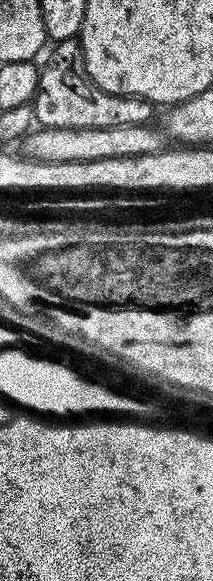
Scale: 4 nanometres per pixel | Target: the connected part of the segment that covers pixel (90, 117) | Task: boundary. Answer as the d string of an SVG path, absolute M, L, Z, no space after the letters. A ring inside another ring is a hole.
M81 40L60 41L53 48L49 50L50 58L41 62L38 90L32 102L34 120L41 128L112 128L145 125L151 120L149 117L156 112L154 102L139 97L118 97L115 93L105 93L91 79L84 63Z

